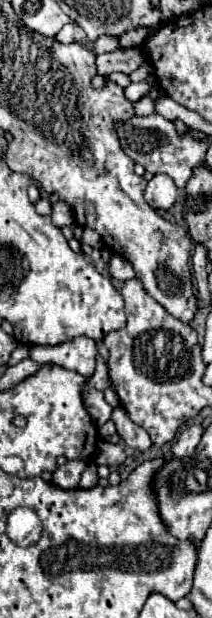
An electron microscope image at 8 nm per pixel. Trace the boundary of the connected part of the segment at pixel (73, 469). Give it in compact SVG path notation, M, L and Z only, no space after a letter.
M72 459L72 461L64 463L62 467L58 467L58 469L54 471L54 483L56 483L58 487L62 487L62 489L76 489L86 467L88 467L88 461Z

